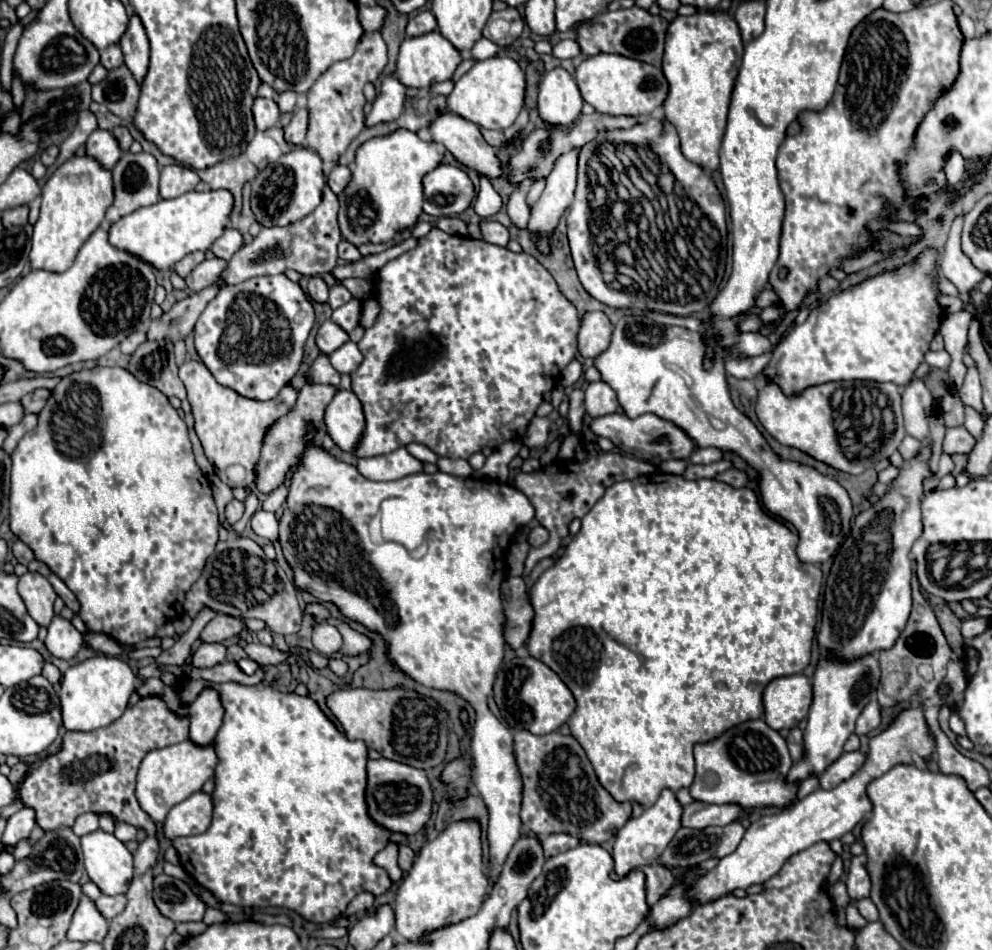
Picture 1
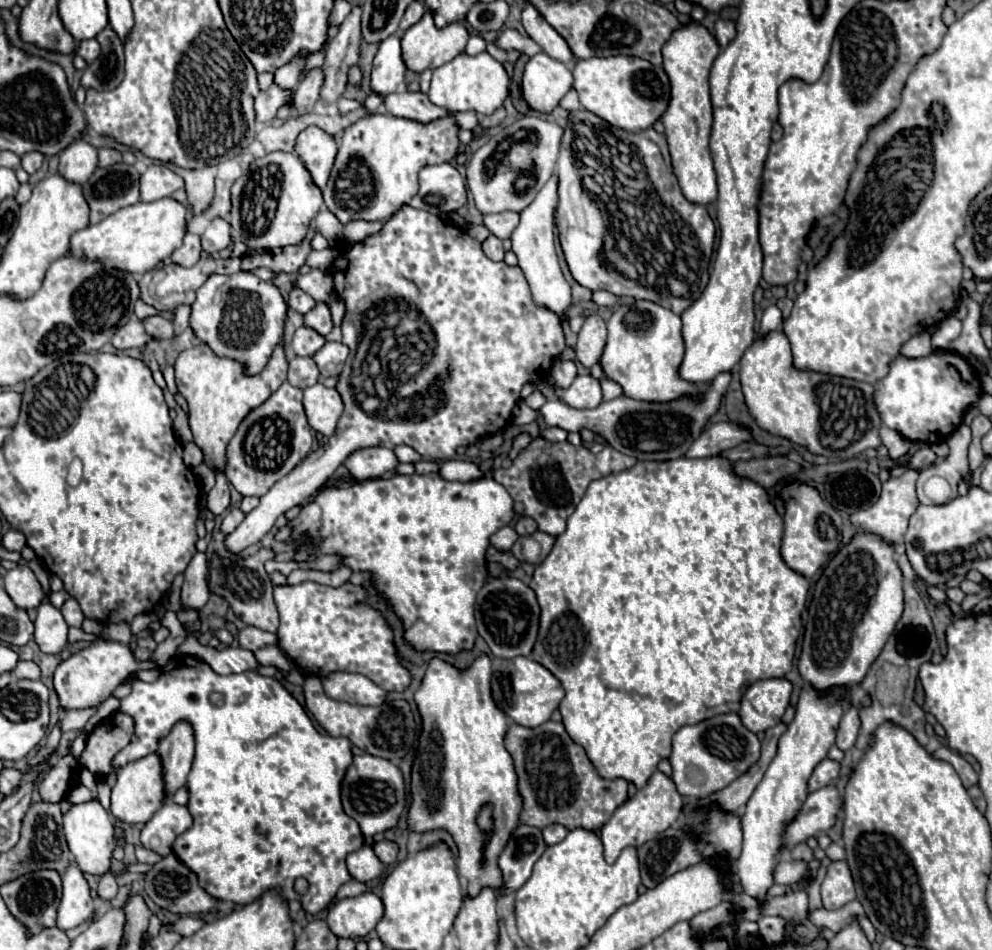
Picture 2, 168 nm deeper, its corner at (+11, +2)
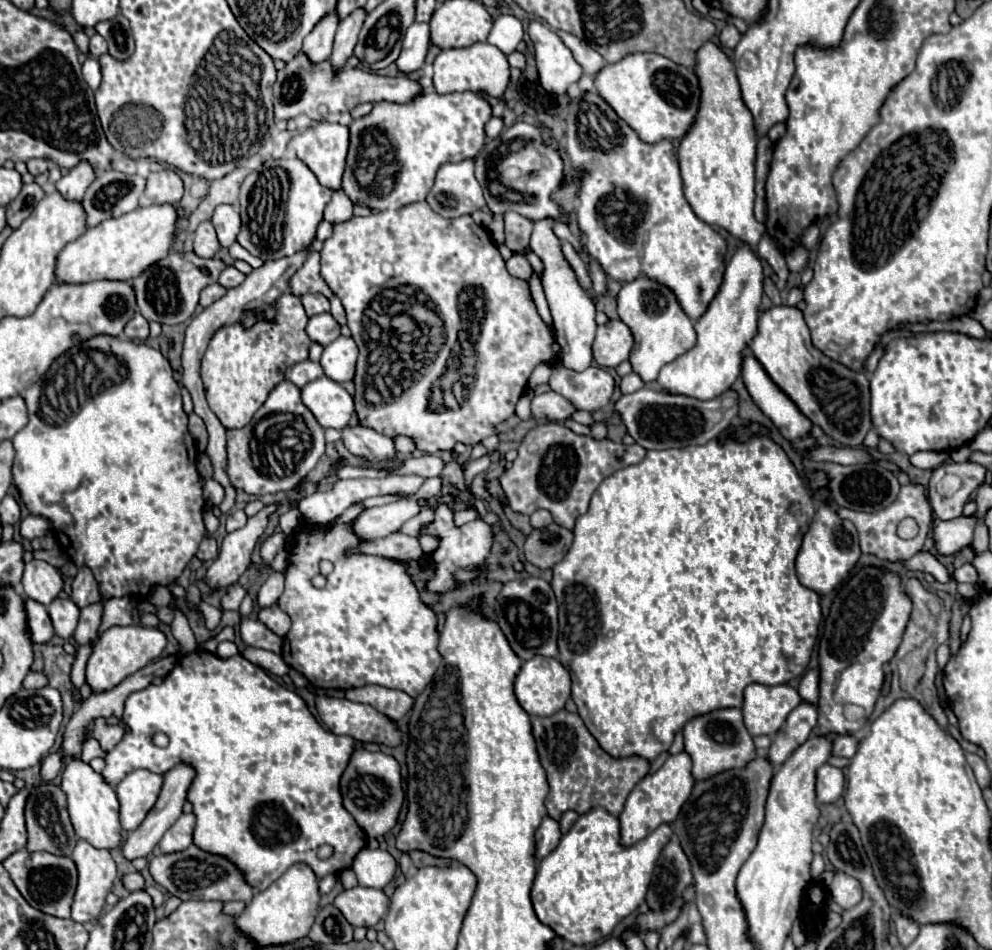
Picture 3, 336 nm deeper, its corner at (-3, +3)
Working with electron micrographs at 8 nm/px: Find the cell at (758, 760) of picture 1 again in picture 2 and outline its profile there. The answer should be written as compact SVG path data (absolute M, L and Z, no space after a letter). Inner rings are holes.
M723 713L695 725L685 725L673 735L673 749L669 755L675 781L681 795L709 797L725 789L733 779L743 775L753 763L759 761L761 741L743 727L737 713Z

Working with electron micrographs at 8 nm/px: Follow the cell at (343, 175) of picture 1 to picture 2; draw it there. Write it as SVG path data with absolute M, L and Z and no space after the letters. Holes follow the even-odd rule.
M307 127L297 135L295 153L305 163L305 167L311 173L315 185L319 189L323 189L327 179L329 179L335 155L337 155L335 137L325 133L319 127Z

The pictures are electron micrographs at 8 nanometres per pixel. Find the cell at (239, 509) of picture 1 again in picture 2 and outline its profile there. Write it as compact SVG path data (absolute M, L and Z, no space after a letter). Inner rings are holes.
M215 471L215 487L207 495L207 509L213 515L225 513L229 507L229 483L223 471Z

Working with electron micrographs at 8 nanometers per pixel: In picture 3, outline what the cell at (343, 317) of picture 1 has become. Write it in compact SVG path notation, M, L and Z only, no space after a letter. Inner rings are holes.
M323 312L323 314L315 314L309 318L307 334L313 342L327 346L341 336L341 326L337 324L337 320L329 312Z

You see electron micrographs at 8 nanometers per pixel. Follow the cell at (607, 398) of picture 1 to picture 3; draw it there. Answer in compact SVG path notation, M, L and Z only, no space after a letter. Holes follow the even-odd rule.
M563 366L553 368L549 386L553 392L571 400L579 410L595 412L609 404L615 380L599 366L589 366L583 372L573 372Z

